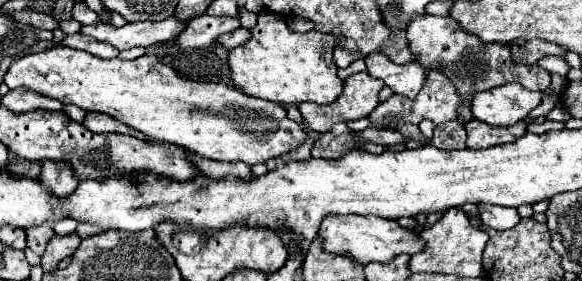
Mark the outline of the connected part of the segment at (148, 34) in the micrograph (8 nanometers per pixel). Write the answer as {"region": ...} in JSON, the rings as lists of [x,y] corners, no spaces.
{"region":[[[170,16],[160,22],[130,22],[122,28],[114,28],[110,24],[90,24],[82,26],[82,34],[90,34],[96,40],[112,42],[118,50],[128,50],[134,46],[152,46],[160,42],[174,40],[182,30],[186,28],[186,20],[180,20],[176,16]]]}

